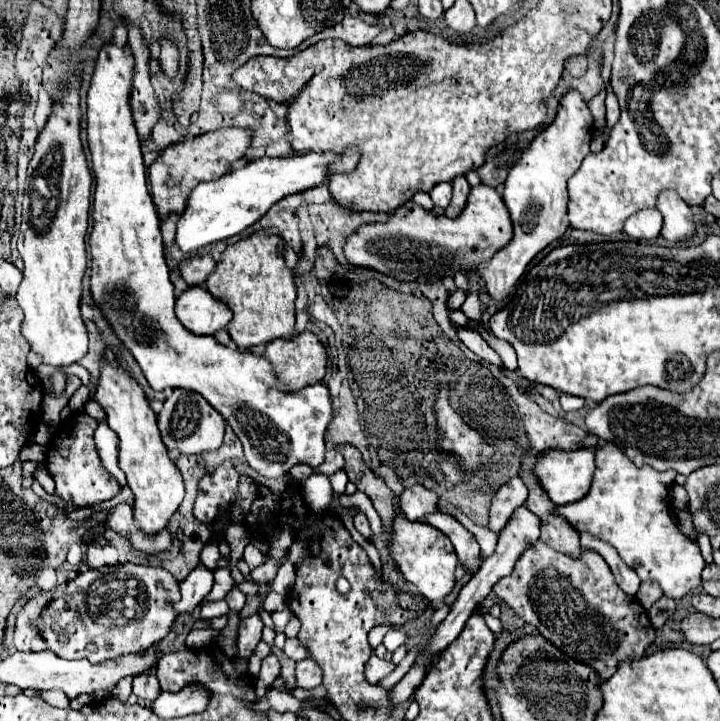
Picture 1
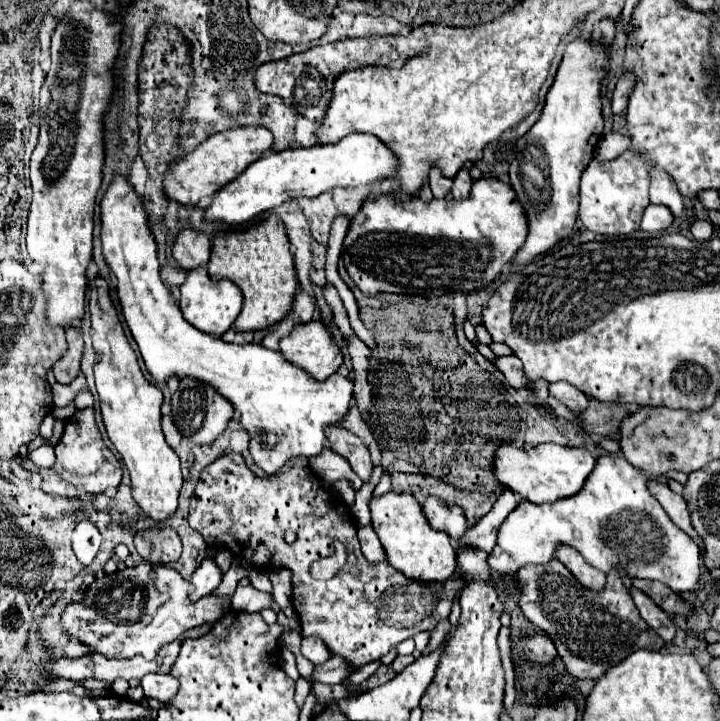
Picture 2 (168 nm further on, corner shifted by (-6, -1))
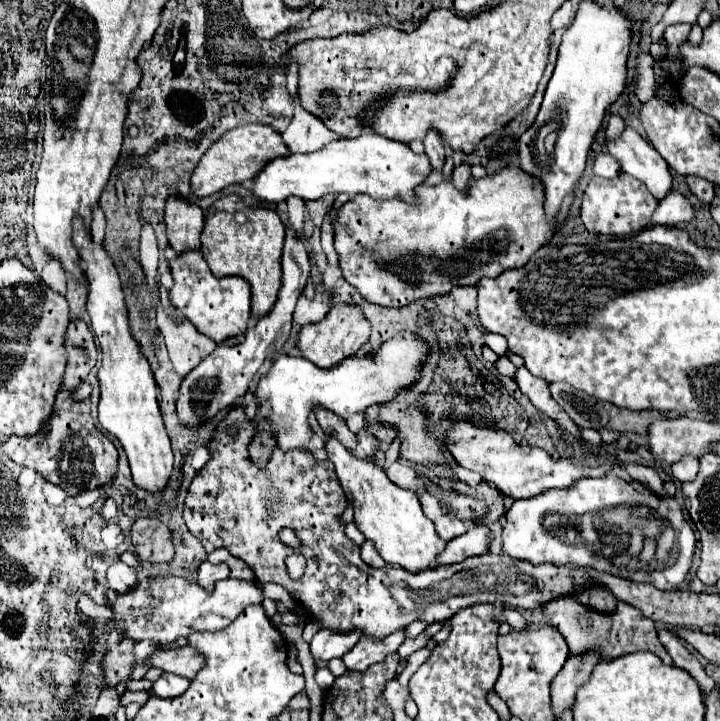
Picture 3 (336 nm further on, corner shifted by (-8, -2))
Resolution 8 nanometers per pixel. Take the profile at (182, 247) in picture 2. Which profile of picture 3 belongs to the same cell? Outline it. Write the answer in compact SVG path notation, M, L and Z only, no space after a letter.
M170 194L166 198L164 220L168 228L168 242L172 244L176 254L200 248L204 212L196 204L190 204L182 196Z

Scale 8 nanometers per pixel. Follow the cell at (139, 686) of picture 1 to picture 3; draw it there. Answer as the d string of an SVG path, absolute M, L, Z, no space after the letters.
M164 672L152 686L152 692L160 698L176 698L180 694L184 694L190 686L190 680L184 676L176 676L176 674L168 674Z

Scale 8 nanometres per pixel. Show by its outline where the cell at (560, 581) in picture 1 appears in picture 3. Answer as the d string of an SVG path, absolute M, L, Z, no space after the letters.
M562 598L562 600L552 600L550 604L546 604L542 614L564 636L572 654L578 654L584 650L598 650L602 654L602 660L610 660L610 658L630 654L630 652L644 650L644 652L652 652L652 654L660 656L660 660L664 664L670 664L670 666L674 664L672 658L668 656L666 648L658 640L654 622L648 620L646 616L642 616L642 612L638 612L638 608L630 608L628 604L618 602L618 608L614 614L598 614L598 612L582 606L574 598Z

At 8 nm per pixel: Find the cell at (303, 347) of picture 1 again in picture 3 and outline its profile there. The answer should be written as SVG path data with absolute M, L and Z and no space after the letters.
M336 304L324 320L316 322L316 324L306 324L300 330L298 336L298 350L300 354L314 362L320 368L332 368L334 364L342 362L344 358L356 354L370 338L370 322L366 320L366 316L362 314L362 310L354 304Z

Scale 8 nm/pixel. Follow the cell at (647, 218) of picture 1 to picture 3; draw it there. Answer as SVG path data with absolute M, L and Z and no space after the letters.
M670 190L666 194L666 198L660 200L654 216L652 216L652 224L666 224L666 226L676 226L682 222L690 222L694 218L694 208L692 204L686 200L686 196L682 196L676 190Z

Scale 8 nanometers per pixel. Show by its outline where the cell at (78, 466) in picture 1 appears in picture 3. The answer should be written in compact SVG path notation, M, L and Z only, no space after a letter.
M62 386L56 394L54 410L46 420L48 430L40 430L34 436L10 436L2 450L20 466L34 468L46 480L60 486L68 496L78 496L86 490L106 486L114 480L118 468L116 446L100 432L90 416L90 398L74 400L74 388Z

